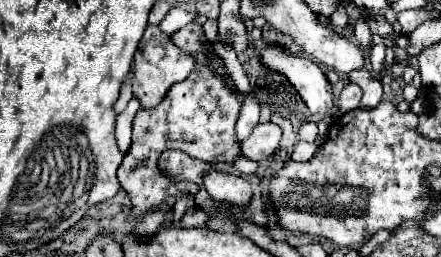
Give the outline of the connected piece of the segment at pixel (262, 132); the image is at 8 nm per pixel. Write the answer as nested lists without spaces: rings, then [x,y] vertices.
[[[258,123],[254,131],[244,139],[242,153],[252,161],[268,159],[280,145],[280,127],[274,123]]]

